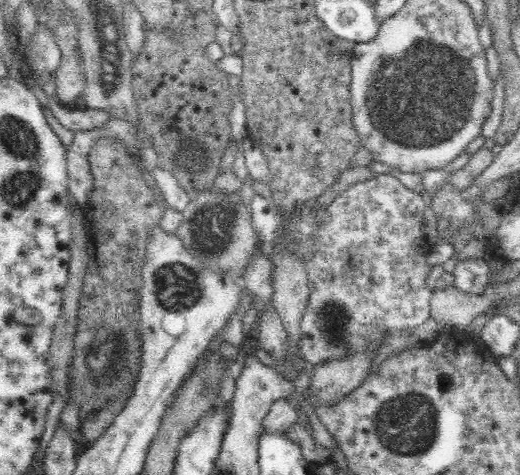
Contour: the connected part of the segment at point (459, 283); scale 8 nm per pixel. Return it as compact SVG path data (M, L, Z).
M467 258L459 261L454 271L454 285L463 292L483 294L490 282L491 269L485 258Z

